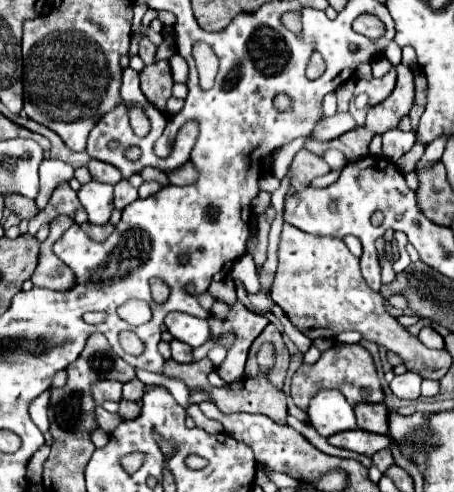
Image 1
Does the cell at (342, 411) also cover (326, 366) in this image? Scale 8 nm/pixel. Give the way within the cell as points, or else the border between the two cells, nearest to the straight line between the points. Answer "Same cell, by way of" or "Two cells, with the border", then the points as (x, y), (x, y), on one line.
Two cells, with the border (307, 411), (310, 408), (311, 399), (322, 390), (340, 391), (347, 398), (347, 401), (354, 406)

